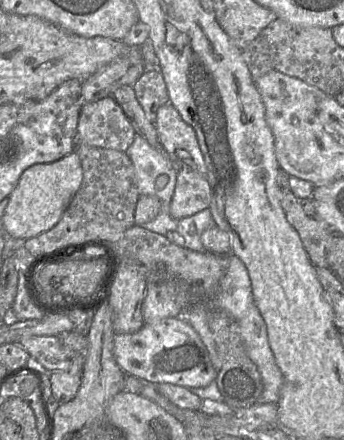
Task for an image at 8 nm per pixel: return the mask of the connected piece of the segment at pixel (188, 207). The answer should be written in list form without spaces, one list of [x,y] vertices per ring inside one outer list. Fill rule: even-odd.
[[[190,167],[178,168],[171,216],[179,221],[207,209],[210,202],[211,188],[207,179]]]

